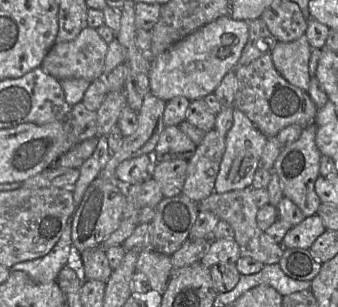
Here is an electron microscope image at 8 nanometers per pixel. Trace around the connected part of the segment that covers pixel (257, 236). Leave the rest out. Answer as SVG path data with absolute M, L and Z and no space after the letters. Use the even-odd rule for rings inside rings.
M246 187L240 190L232 190L225 193L211 193L207 198L198 202L199 211L209 211L215 214L220 220L227 222L234 231L234 240L240 249L241 257L251 257L262 264L279 263L284 247L274 242L262 231L256 222L256 215L259 207L255 204L252 196L253 187Z

